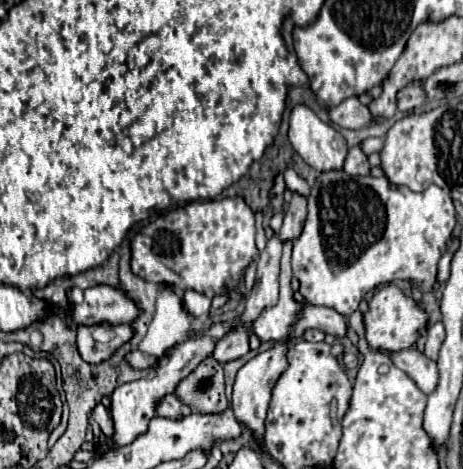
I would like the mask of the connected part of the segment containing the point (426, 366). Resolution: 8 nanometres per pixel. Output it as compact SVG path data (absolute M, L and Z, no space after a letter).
M416 348L412 350L404 350L404 352L388 352L392 356L392 362L404 370L414 382L416 386L424 392L424 394L432 394L438 386L438 368L436 362L428 360L424 354L420 354Z

